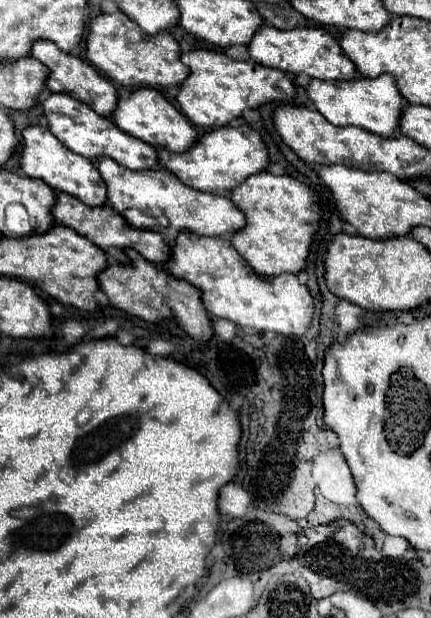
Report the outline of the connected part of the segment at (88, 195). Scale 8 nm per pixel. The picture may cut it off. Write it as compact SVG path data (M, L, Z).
M30 125L22 131L22 143L20 143L20 169L24 175L32 179L42 179L48 183L54 191L64 191L86 205L104 205L106 203L106 185L94 167L94 163L82 155L72 153L66 149L46 127L40 125Z

